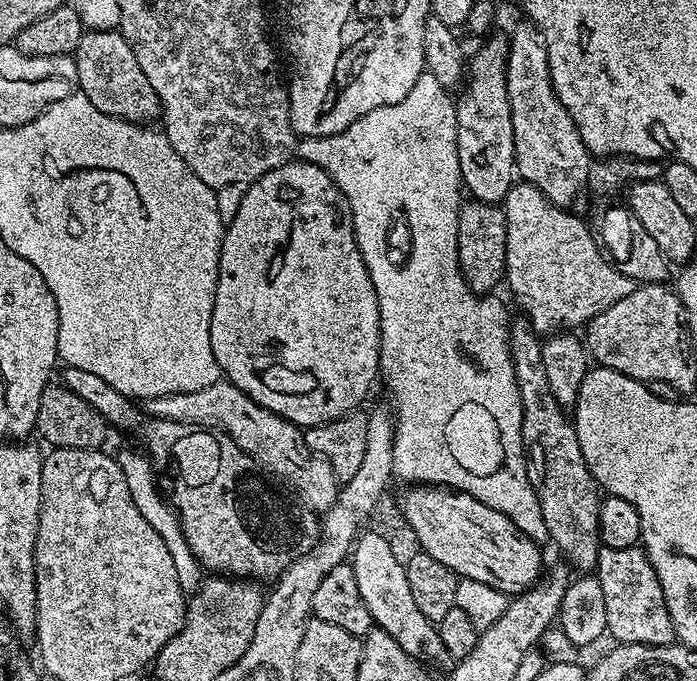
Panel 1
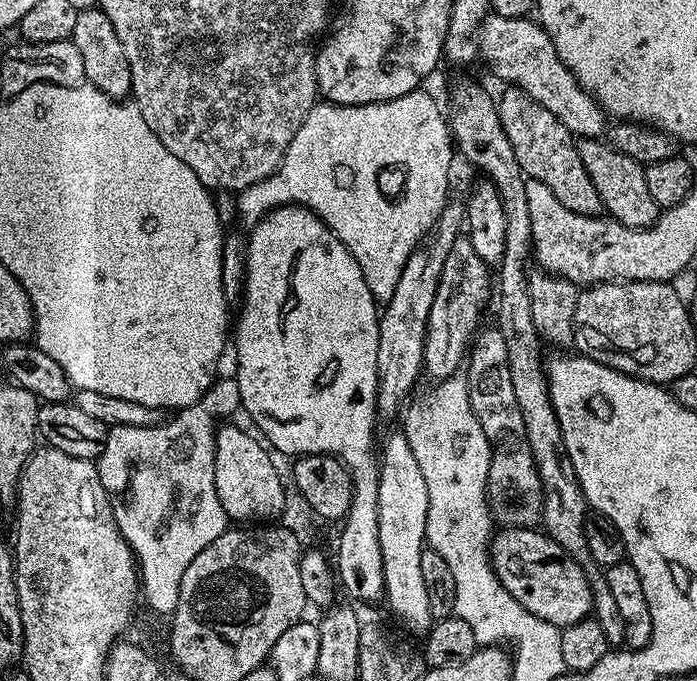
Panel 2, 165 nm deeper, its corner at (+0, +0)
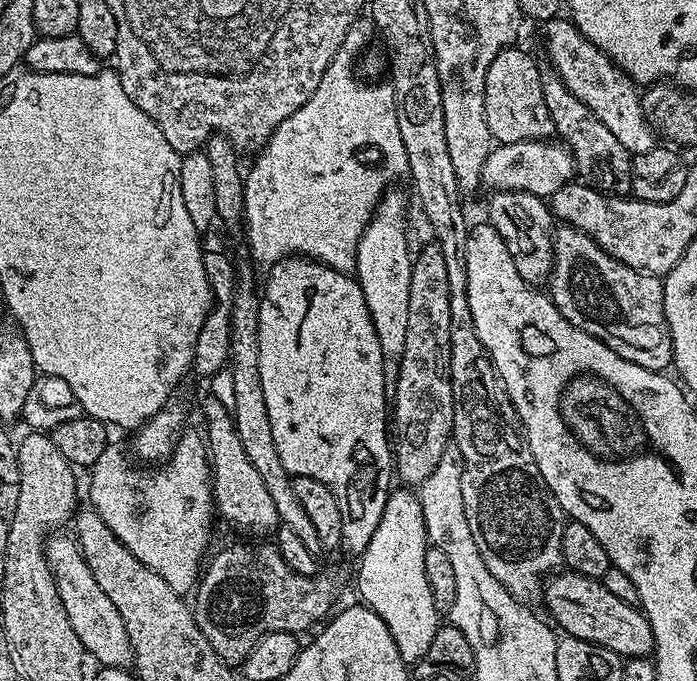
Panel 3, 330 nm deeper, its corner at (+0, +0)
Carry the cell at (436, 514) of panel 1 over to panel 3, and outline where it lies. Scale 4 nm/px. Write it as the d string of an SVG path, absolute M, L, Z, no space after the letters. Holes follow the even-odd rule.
M560 570L543 581L542 594L542 604L552 611L551 619L563 635L582 638L618 653L621 658L653 655L654 634L643 611L635 604L621 602L600 580L571 570Z

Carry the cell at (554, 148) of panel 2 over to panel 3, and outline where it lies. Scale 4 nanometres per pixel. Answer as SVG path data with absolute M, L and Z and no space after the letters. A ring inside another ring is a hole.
M520 46L504 48L490 70L486 70L486 126L490 126L493 141L513 144L523 140L548 140L556 131L542 98L541 65Z

